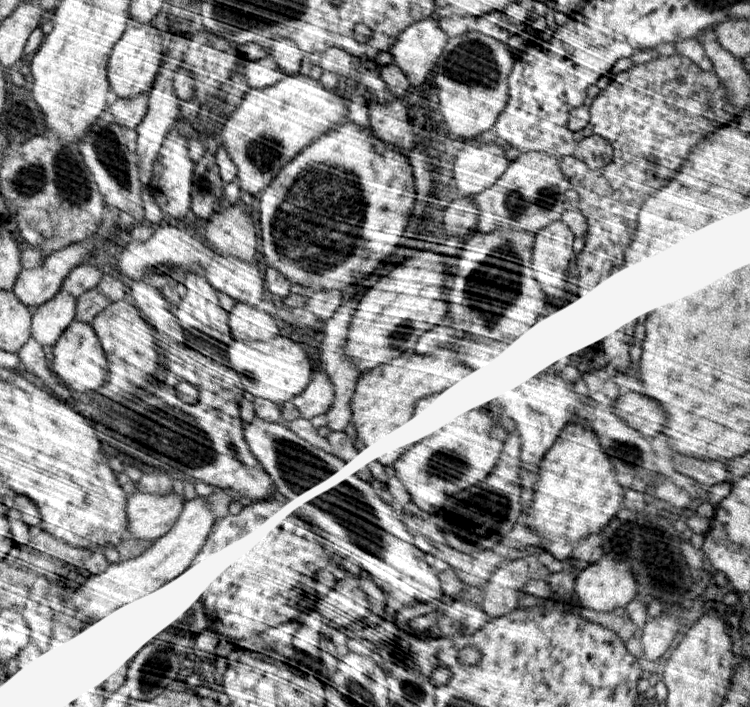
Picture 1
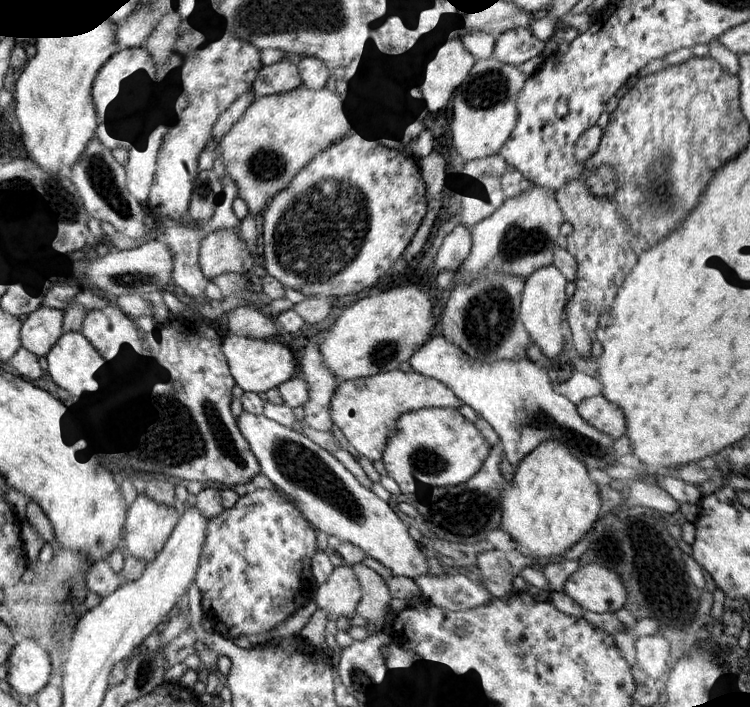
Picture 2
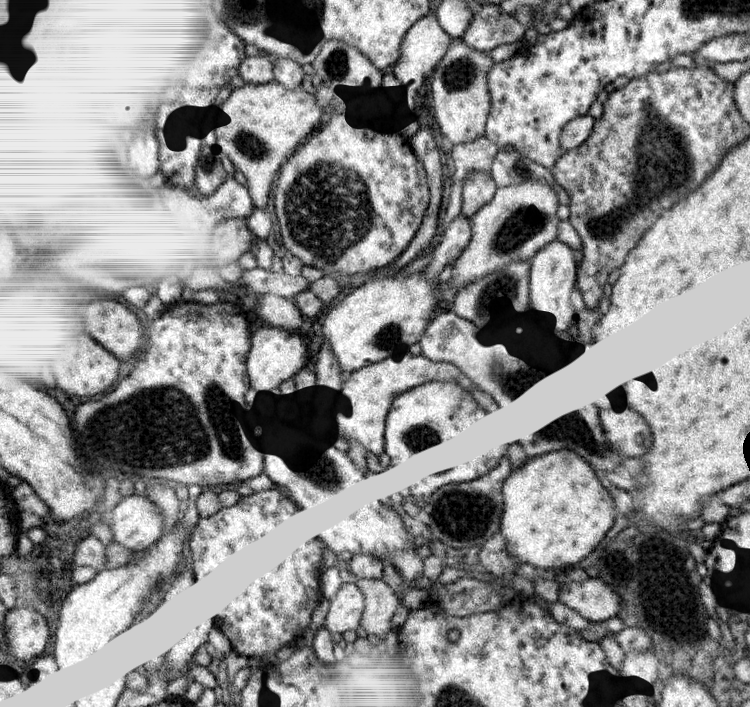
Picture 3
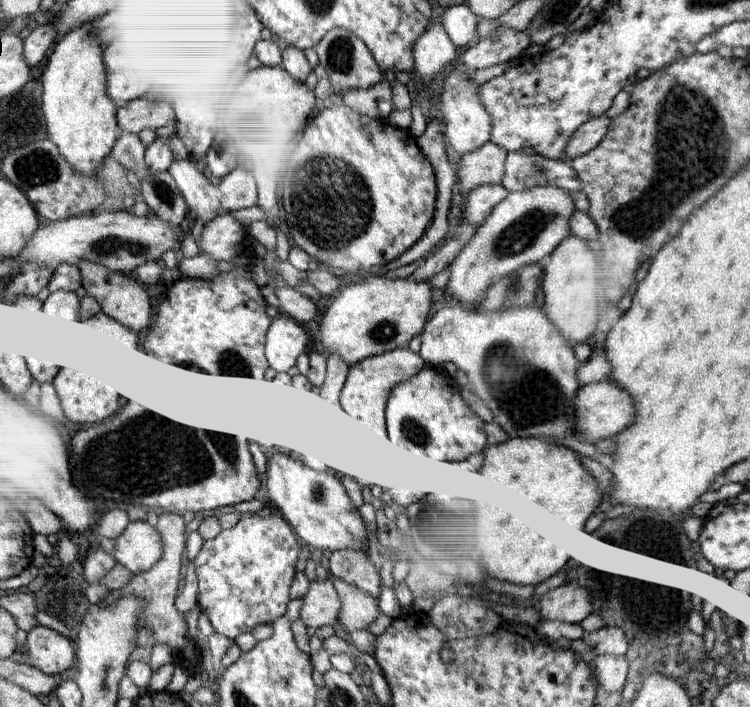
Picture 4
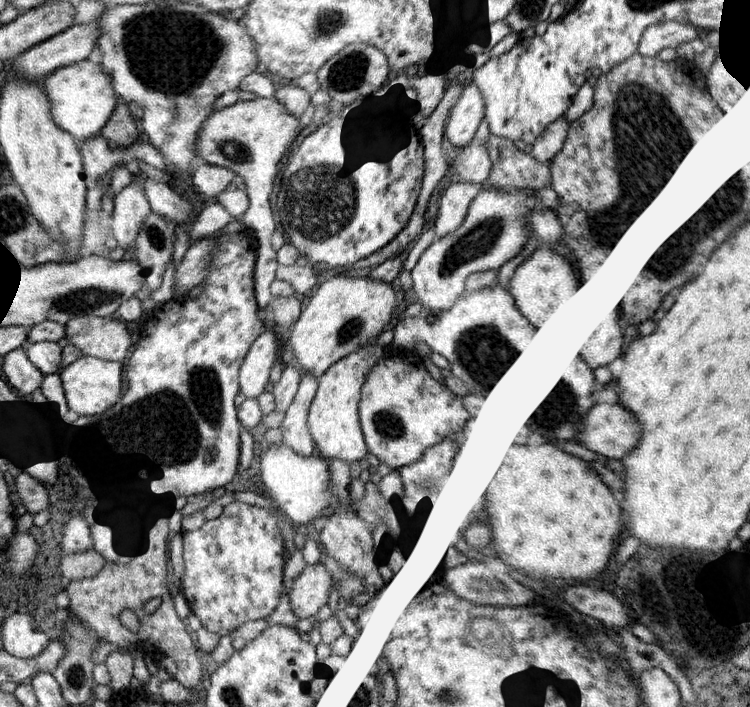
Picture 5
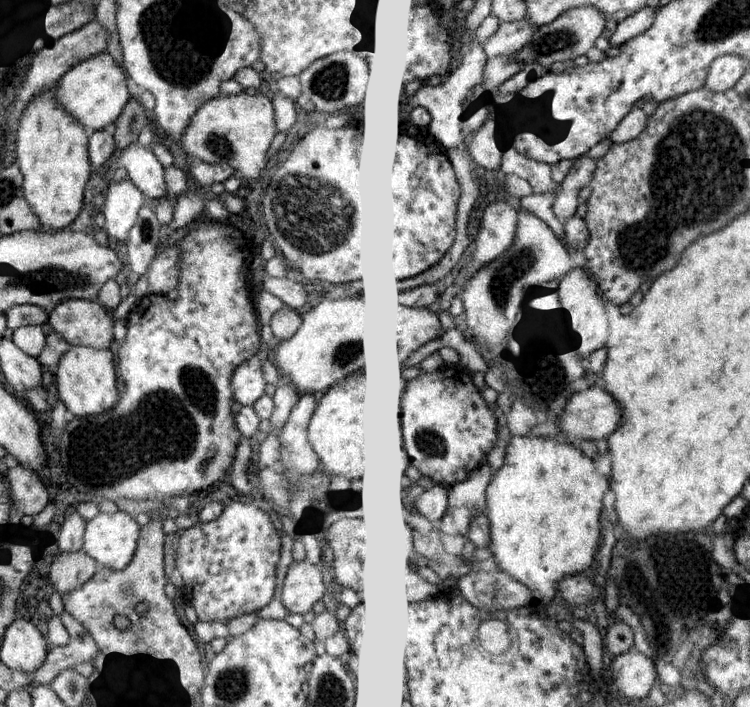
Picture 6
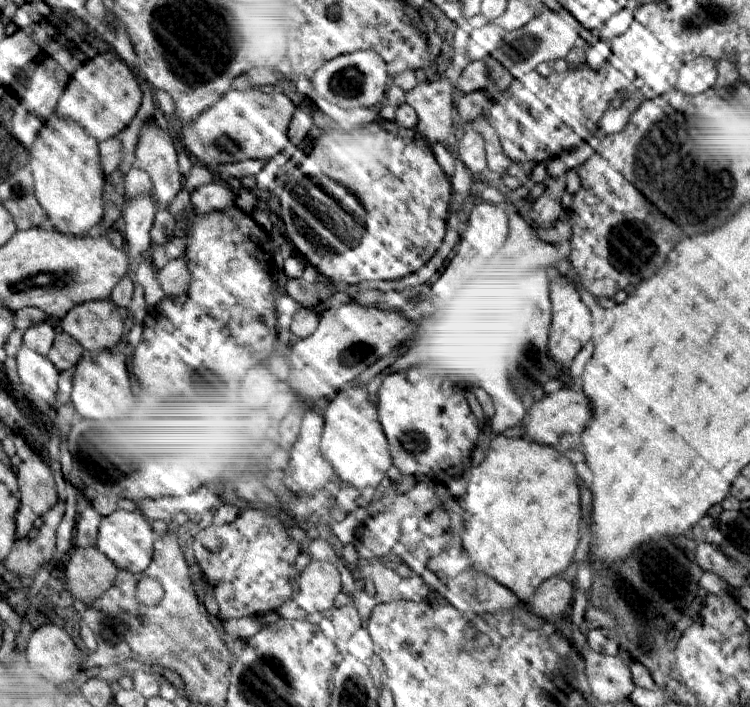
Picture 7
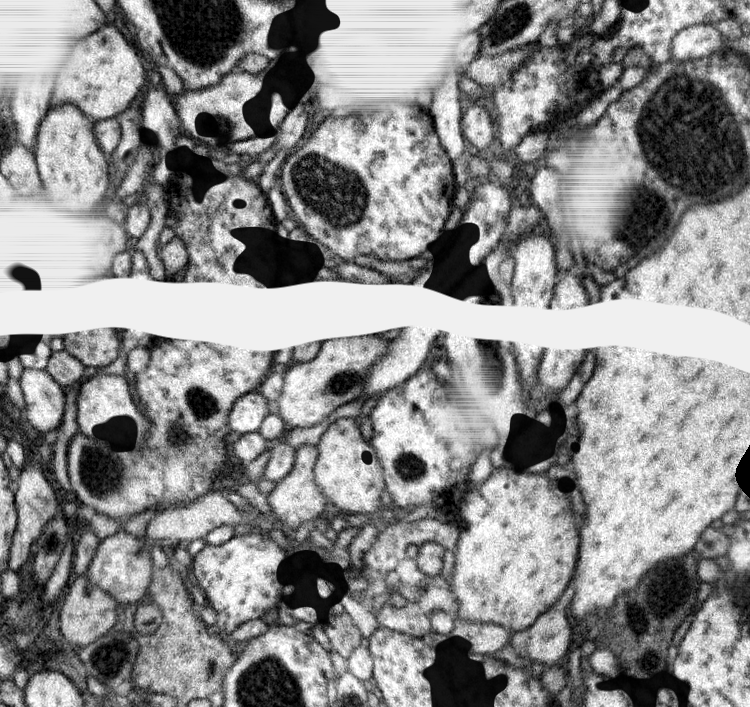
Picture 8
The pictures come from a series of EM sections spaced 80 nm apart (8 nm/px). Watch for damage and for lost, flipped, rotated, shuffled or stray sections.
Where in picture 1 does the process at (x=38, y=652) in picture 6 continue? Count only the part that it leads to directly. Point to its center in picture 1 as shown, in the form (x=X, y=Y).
(x=8, y=635)

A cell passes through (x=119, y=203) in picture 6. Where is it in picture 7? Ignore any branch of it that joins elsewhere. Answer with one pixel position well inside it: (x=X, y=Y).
(x=139, y=212)

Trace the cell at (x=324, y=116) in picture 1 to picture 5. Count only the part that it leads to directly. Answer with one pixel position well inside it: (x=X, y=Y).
(x=251, y=137)

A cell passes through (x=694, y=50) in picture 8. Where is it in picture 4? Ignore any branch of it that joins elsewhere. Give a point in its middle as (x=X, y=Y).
(x=749, y=34)

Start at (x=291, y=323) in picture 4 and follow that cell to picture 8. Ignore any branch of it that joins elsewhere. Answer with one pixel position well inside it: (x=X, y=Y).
(x=246, y=419)

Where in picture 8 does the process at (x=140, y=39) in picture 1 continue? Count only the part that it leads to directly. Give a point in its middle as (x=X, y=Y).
(x=101, y=76)

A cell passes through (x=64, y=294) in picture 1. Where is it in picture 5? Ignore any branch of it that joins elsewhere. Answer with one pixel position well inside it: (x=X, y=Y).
(x=46, y=355)

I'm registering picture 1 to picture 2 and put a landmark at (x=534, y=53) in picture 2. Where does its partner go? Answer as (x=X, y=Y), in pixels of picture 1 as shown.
(x=515, y=35)

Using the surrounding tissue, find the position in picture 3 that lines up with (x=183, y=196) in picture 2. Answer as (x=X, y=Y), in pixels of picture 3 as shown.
(x=188, y=174)

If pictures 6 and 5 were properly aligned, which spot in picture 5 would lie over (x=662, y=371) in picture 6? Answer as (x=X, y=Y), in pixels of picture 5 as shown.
(x=675, y=390)

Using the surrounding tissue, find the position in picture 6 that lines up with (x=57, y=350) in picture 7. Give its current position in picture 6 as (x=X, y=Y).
(x=45, y=349)

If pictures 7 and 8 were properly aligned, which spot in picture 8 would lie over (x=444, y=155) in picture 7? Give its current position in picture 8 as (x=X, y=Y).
(x=446, y=129)

